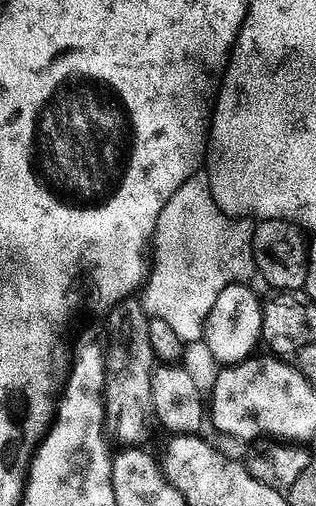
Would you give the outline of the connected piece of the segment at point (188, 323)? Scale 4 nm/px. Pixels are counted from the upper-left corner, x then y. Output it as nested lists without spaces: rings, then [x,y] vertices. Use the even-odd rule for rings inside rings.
[[[198,171],[191,174],[187,183],[183,183],[183,187],[163,203],[163,211],[159,211],[151,242],[149,276],[145,278],[139,300],[145,306],[145,312],[169,324],[182,343],[200,342],[205,335],[205,320],[215,299],[219,299],[219,291],[228,285],[248,282],[248,277],[254,273],[253,225],[248,220],[224,213],[211,195],[208,176]]]

